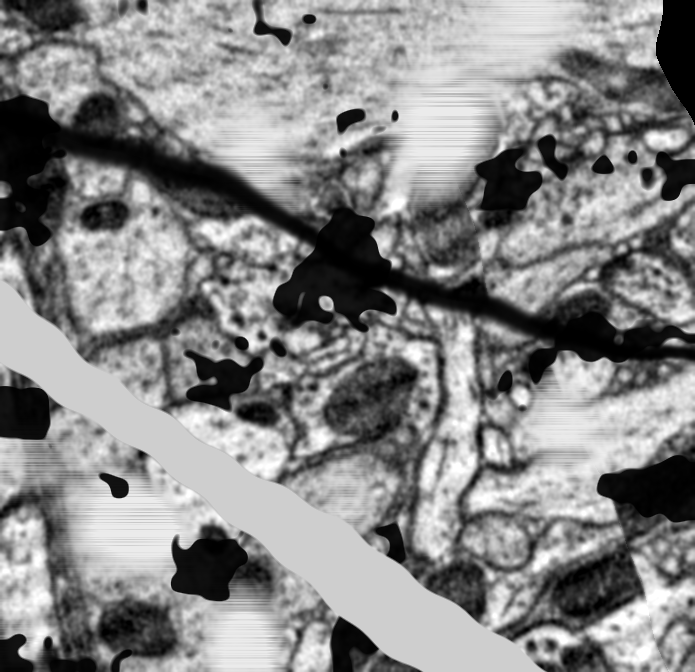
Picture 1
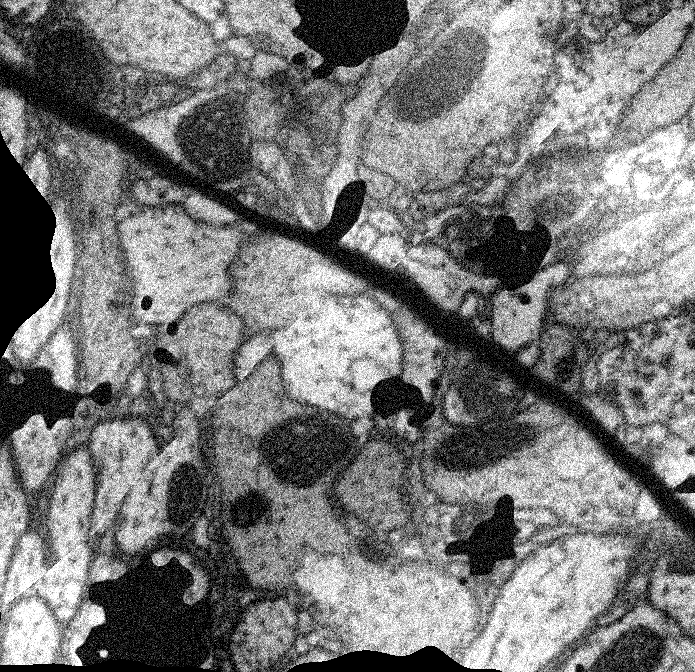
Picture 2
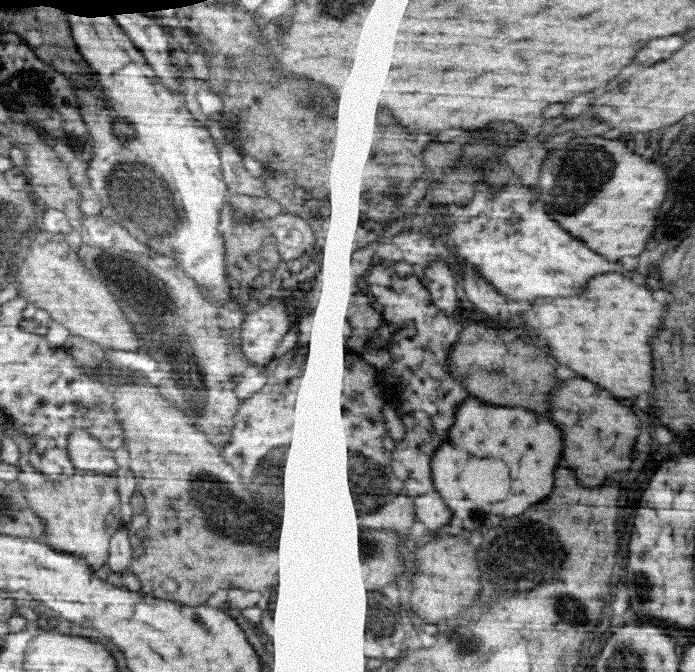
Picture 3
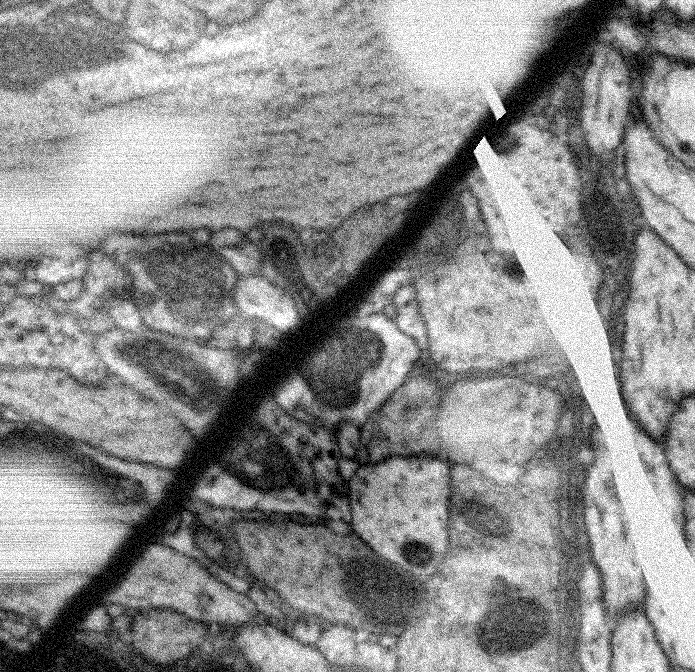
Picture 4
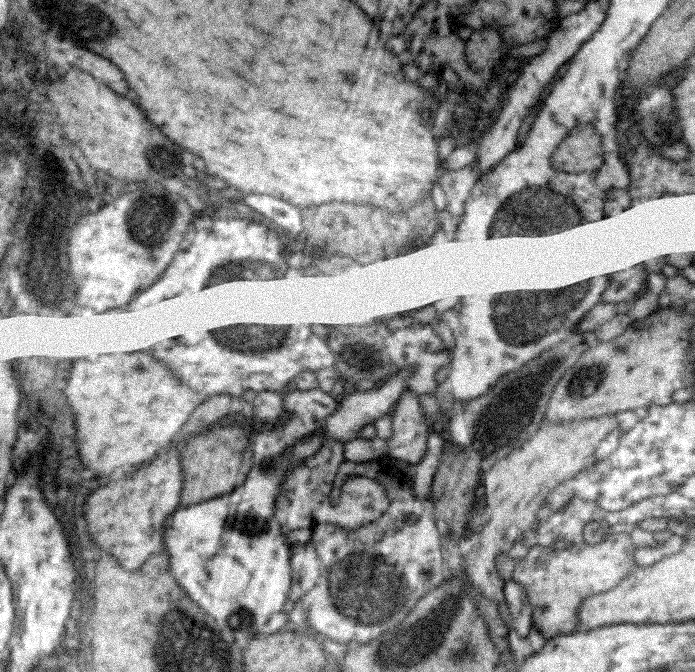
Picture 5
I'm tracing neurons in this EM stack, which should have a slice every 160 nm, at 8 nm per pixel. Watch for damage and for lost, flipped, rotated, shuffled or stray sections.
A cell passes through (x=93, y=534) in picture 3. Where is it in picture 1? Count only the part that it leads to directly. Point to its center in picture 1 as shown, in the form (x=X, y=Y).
(x=573, y=374)

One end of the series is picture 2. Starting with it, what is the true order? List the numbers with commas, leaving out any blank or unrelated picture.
2, 3, 5, 1, 4

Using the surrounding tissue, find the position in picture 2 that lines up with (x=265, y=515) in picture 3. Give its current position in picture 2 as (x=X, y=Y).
(x=513, y=428)

